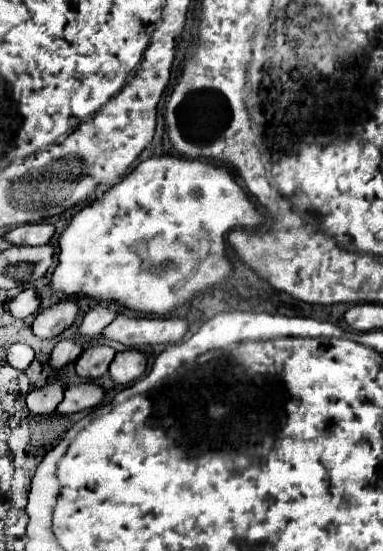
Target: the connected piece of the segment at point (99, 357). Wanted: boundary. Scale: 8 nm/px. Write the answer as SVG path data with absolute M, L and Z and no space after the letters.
M92 345L92 347L84 349L82 355L78 357L78 361L74 363L76 373L88 381L100 379L108 371L114 355L116 355L116 351L108 345Z

